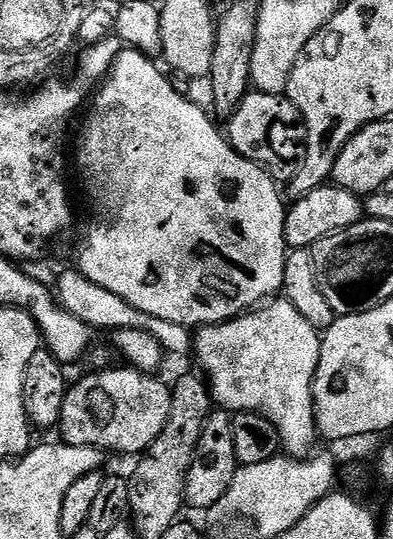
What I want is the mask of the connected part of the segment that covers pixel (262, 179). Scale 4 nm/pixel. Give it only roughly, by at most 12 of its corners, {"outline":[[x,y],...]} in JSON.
{"outline":[[143,52],[81,131],[76,270],[190,329],[285,286],[279,184]]}

